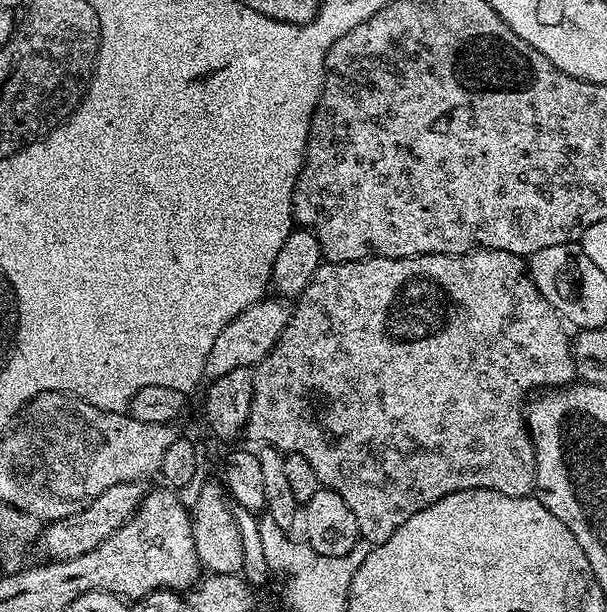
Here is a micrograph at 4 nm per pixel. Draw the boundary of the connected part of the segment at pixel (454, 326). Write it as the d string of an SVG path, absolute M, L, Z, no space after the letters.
M506 251L417 255L413 259L374 257L350 263L322 262L315 277L311 277L307 289L303 289L303 293L297 296L291 318L279 341L253 371L255 389L244 434L250 435L254 444L307 457L322 488L339 493L339 497L347 501L351 513L355 513L361 538L375 545L387 541L387 537L391 537L391 533L395 533L403 521L415 517L419 509L439 501L444 495L459 493L463 489L491 489L507 493L507 497L532 496L537 486L537 462L533 437L527 426L527 400L542 389L556 389L574 382L571 335L565 330L566 324L557 310L533 284L526 260Z

